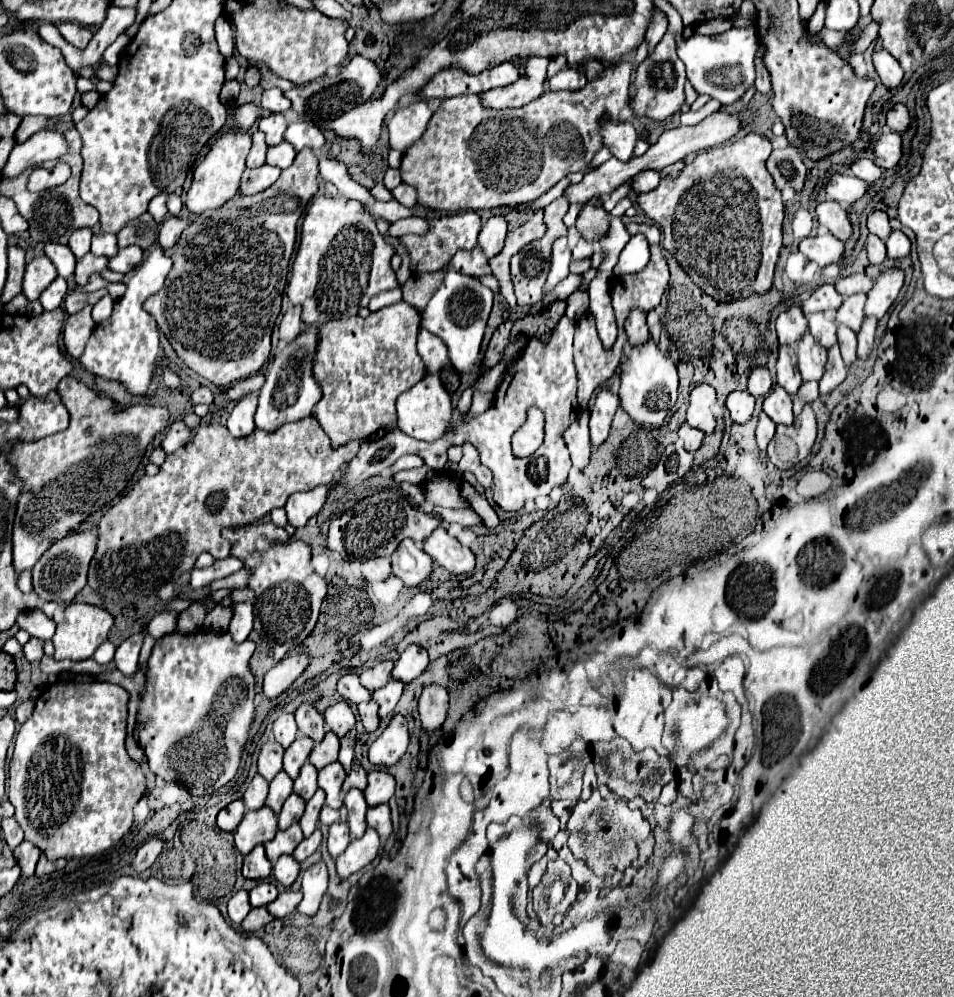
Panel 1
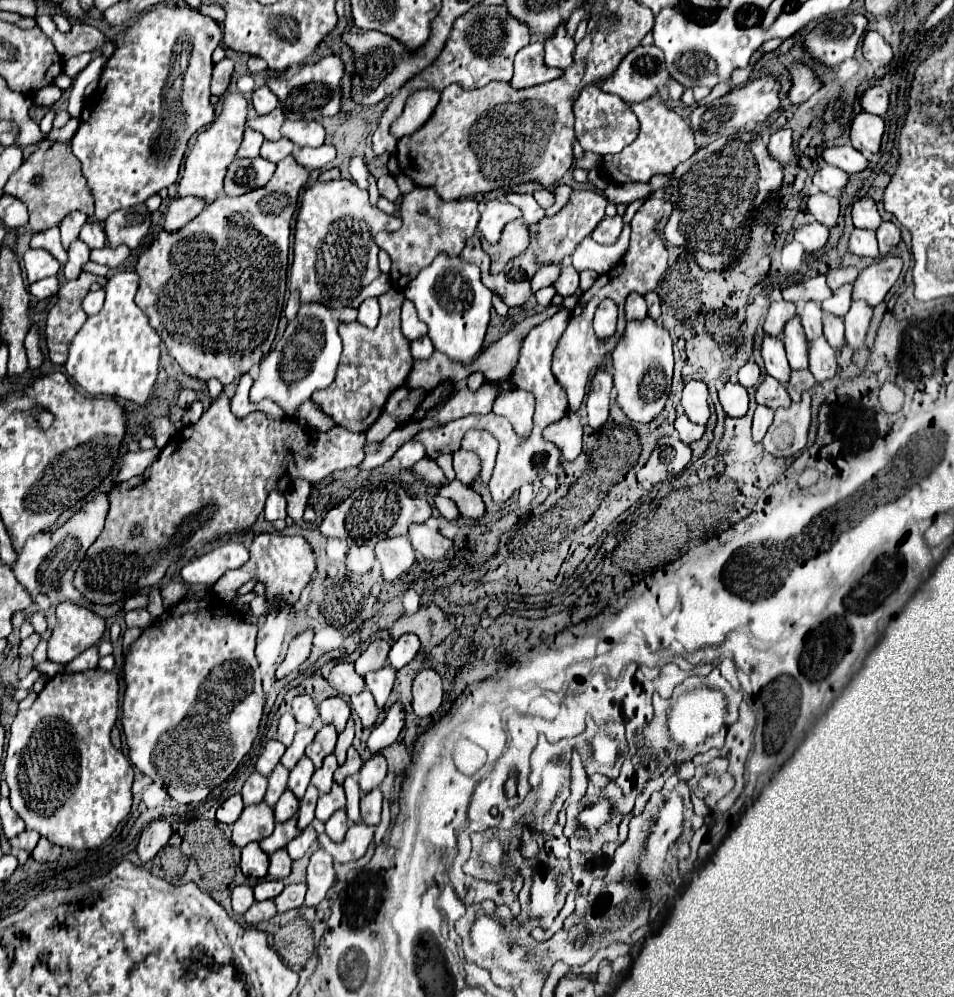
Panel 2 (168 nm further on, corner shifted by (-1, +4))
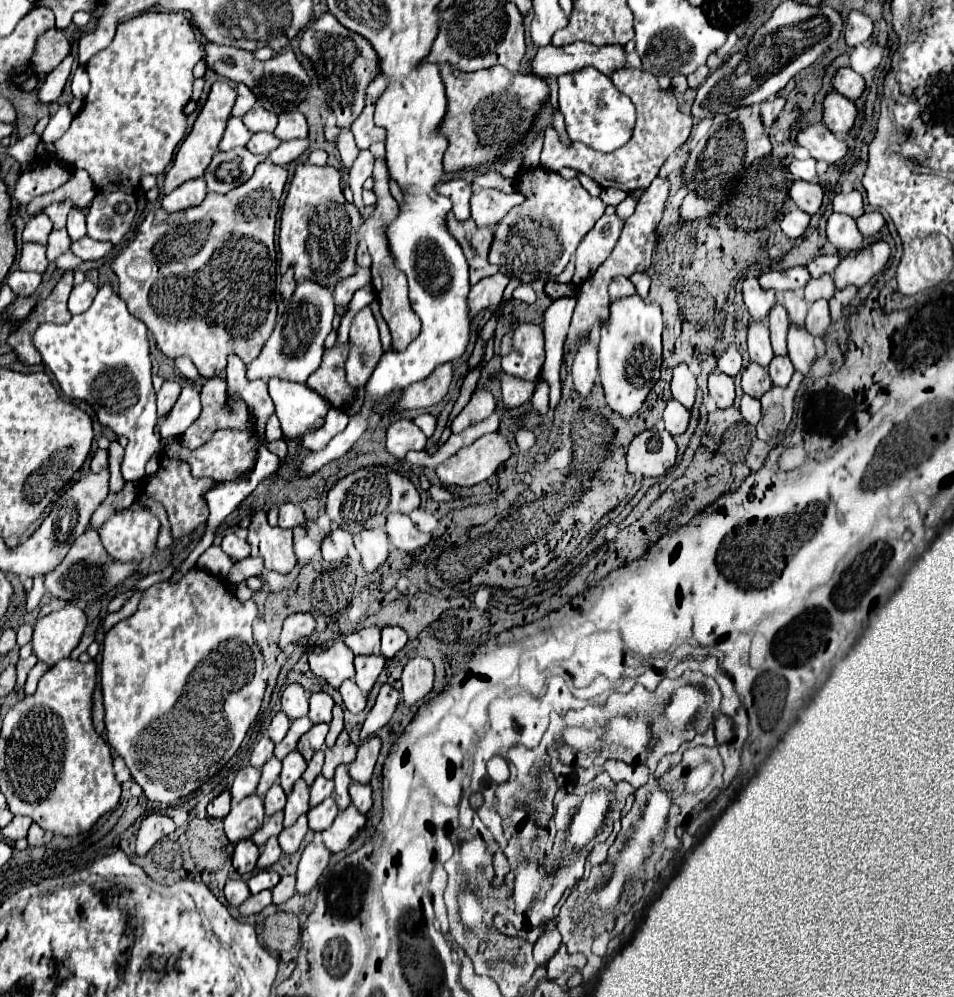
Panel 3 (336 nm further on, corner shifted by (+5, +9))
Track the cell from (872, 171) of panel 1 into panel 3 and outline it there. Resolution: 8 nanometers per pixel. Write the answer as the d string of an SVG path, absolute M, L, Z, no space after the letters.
M822 123L802 129L796 135L796 141L806 147L814 159L826 161L828 165L834 165L848 155L848 145Z

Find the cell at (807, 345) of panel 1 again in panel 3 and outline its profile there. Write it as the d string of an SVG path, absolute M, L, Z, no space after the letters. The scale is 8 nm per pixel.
M776 305L770 315L768 315L768 323L770 323L770 339L772 339L772 347L776 355L786 357L786 333L790 327L790 319L786 309L782 309L782 305Z

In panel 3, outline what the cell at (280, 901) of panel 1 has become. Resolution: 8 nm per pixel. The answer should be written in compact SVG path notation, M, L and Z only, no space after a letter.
M282 877L280 883L272 889L274 905L286 903L290 897L294 897L294 893L296 893L296 877Z

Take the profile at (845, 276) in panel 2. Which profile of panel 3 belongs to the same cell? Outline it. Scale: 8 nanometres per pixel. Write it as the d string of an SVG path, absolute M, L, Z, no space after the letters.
M822 255L822 257L816 257L812 263L808 263L806 267L810 269L810 275L814 277L814 279L818 279L818 277L822 277L822 275L826 275L826 273L834 273L834 269L838 267L838 261L840 261L840 257L838 255Z

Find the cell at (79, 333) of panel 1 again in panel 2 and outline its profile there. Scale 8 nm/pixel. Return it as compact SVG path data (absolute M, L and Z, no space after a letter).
M82 272L76 280L66 282L58 290L56 304L48 310L46 320L46 348L48 358L52 364L60 366L66 358L68 342L72 340L72 334L80 330L80 326L86 322L86 314L80 308L80 302L84 294L90 290L92 282L98 282L103 288L106 287L108 279L101 276L94 276L90 272Z

